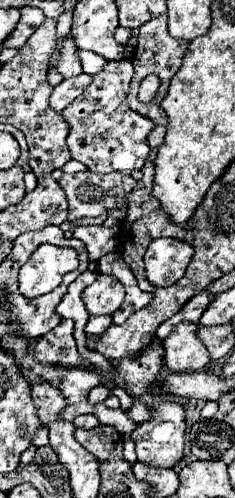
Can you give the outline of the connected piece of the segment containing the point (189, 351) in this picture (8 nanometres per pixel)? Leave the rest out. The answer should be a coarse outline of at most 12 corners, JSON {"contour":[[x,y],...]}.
{"contour":[[184,322],[162,340],[170,372],[210,364],[198,324]]}

